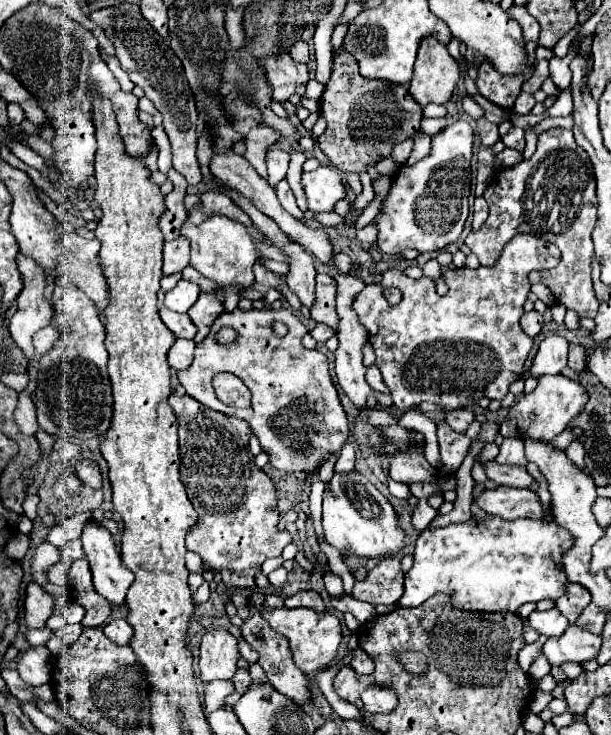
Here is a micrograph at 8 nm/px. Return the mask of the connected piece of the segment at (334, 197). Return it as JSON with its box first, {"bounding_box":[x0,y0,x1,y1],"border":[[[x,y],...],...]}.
{"bounding_box":[301,166,347,212],"border":[[[319,166],[315,172],[303,174],[301,184],[313,212],[333,212],[335,204],[347,196],[341,174],[329,166]]]}

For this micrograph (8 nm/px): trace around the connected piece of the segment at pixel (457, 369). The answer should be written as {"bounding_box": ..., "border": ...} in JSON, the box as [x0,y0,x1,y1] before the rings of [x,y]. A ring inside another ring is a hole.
{"bounding_box":[353,234,559,410],"border":[[[517,234],[513,236],[513,240],[509,240],[509,244],[505,244],[503,248],[503,254],[497,258],[497,262],[493,266],[479,266],[475,270],[467,268],[467,266],[461,266],[461,268],[453,268],[453,270],[445,270],[443,272],[443,282],[447,284],[449,292],[445,296],[439,296],[437,294],[437,288],[435,288],[435,282],[431,278],[419,278],[419,280],[413,280],[409,276],[405,276],[401,270],[387,270],[383,274],[383,282],[381,284],[369,284],[365,286],[365,290],[361,292],[361,296],[357,296],[357,304],[353,304],[353,308],[357,308],[357,314],[359,314],[359,320],[361,324],[365,326],[365,330],[369,332],[371,340],[373,340],[373,348],[375,348],[375,354],[377,354],[377,368],[381,370],[381,376],[383,376],[383,382],[385,386],[389,388],[393,400],[395,400],[395,406],[401,408],[401,410],[409,410],[409,408],[415,408],[419,406],[423,400],[431,400],[435,402],[437,406],[441,406],[443,410],[457,410],[457,408],[463,408],[463,406],[469,406],[471,402],[477,402],[481,398],[491,398],[491,400],[501,400],[507,392],[509,392],[509,384],[519,380],[521,374],[523,374],[523,364],[527,360],[527,354],[531,352],[533,348],[533,340],[521,330],[519,326],[519,318],[523,316],[523,304],[527,300],[527,294],[529,294],[529,272],[531,270],[537,270],[537,268],[555,268],[559,264],[559,248],[555,244],[549,244],[533,234]],[[383,288],[399,288],[401,290],[401,302],[397,306],[389,306],[389,302],[385,300],[383,296]]]}

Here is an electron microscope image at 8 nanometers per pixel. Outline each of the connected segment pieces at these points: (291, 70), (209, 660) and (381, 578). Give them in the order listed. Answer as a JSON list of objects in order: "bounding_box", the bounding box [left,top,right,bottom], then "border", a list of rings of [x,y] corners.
[{"bounding_box":[261,52,309,104],"border":[[[287,52],[261,60],[261,68],[267,82],[273,86],[273,100],[279,104],[283,104],[299,86],[307,84],[309,80],[307,66],[295,62]]]},{"bounding_box":[201,628,239,680],"border":[[[211,628],[203,634],[201,640],[201,680],[217,680],[217,678],[233,678],[239,660],[237,638],[227,632],[227,628]]]},{"bounding_box":[353,556,403,606],"border":[[[385,556],[379,564],[369,570],[367,578],[355,582],[353,598],[369,602],[373,606],[387,604],[395,606],[403,594],[403,570],[399,556]]]}]

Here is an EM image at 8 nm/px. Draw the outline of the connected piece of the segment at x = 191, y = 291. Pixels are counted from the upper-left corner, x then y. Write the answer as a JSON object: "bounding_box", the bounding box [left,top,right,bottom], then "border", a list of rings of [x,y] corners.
{"bounding_box":[163,280,199,312],"border":[[[179,280],[173,290],[165,294],[163,306],[173,310],[173,312],[187,312],[199,296],[199,286],[189,282],[189,280]]]}

